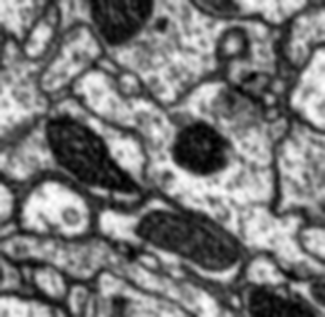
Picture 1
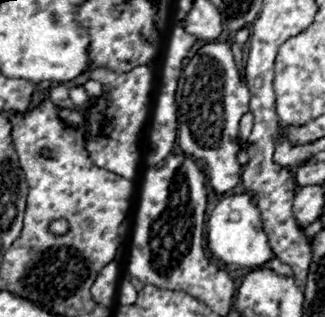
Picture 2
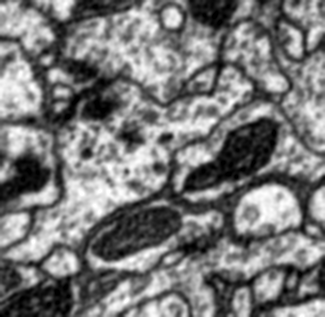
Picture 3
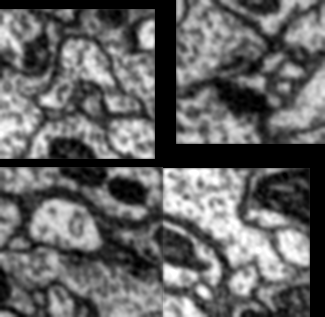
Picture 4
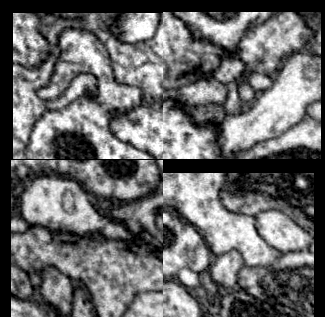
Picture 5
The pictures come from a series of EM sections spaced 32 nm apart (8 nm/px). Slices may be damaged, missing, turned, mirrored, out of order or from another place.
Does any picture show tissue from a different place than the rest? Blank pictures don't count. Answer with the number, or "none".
none

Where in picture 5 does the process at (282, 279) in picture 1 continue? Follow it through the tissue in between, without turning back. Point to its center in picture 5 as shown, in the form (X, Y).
(225, 271)

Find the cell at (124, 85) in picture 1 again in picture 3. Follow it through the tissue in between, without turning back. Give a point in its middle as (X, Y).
(203, 82)

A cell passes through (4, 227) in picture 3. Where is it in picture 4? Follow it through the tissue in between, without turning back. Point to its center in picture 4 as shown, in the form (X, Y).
(292, 245)

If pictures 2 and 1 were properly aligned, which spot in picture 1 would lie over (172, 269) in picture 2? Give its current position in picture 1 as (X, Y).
(52, 138)

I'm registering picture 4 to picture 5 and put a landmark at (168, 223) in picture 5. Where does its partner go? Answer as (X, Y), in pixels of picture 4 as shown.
(184, 236)

